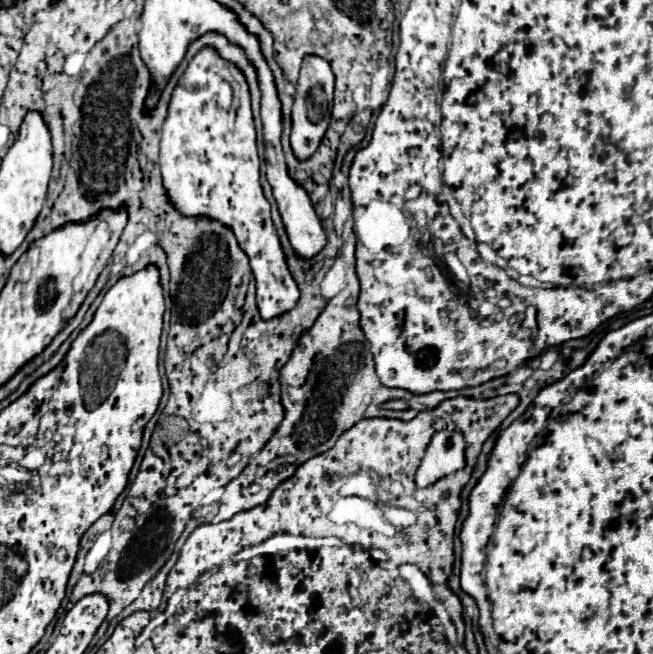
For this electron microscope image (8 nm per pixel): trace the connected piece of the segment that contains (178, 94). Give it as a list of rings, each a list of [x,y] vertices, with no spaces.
[[[212,48],[200,50],[184,72],[180,84],[172,94],[172,102],[168,108],[168,118],[162,128],[160,142],[160,170],[162,184],[166,188],[168,202],[182,216],[204,216],[210,220],[218,220],[228,226],[240,248],[250,260],[252,274],[256,278],[256,304],[262,320],[270,320],[292,310],[300,298],[300,290],[294,278],[288,272],[284,252],[280,248],[280,240],[272,226],[270,204],[262,194],[260,184],[260,159],[256,143],[256,130],[252,110],[250,110],[250,94],[244,74],[230,62],[222,60]]]

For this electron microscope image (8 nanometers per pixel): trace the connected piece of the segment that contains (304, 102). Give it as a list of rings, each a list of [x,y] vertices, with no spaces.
[[[306,56],[300,70],[300,80],[294,94],[292,108],[292,134],[290,144],[298,160],[308,160],[320,146],[332,114],[332,92],[334,92],[334,74],[330,64],[320,56]]]

